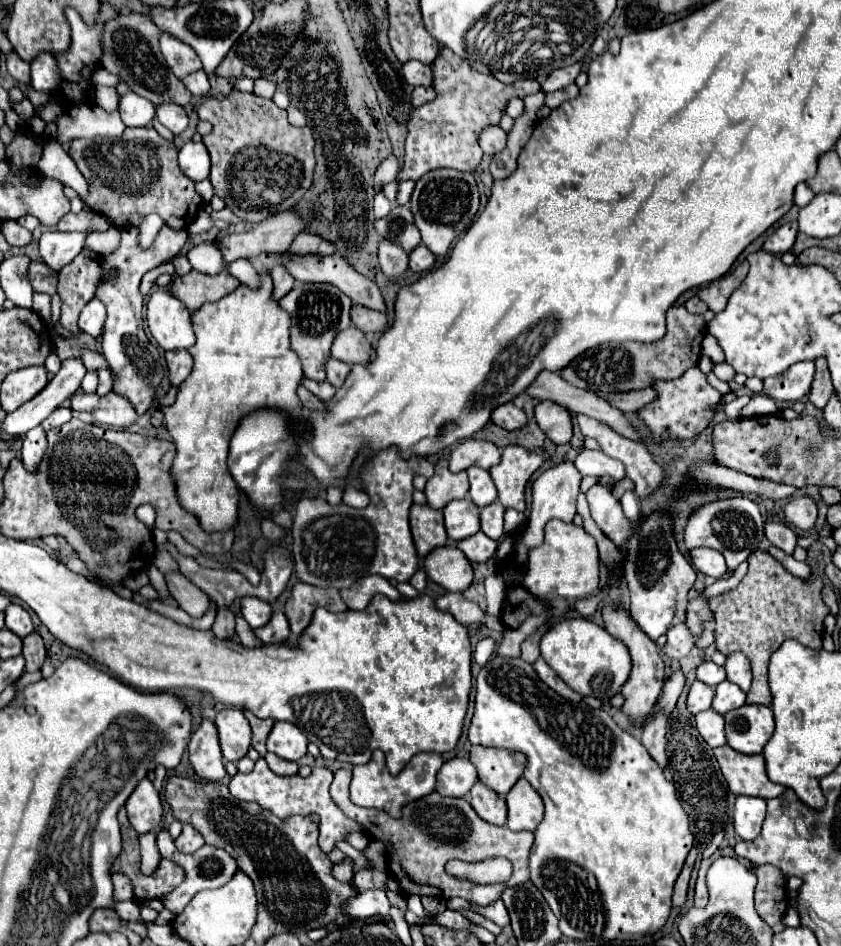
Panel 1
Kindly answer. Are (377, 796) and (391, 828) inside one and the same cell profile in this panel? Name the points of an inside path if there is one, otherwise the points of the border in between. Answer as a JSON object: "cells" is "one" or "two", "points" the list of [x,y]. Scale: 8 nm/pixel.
{"cells":"two","points":[[352,768],[353,777],[349,786],[349,796],[354,805],[382,810],[392,817],[401,818],[401,810],[406,805],[422,799]]}

